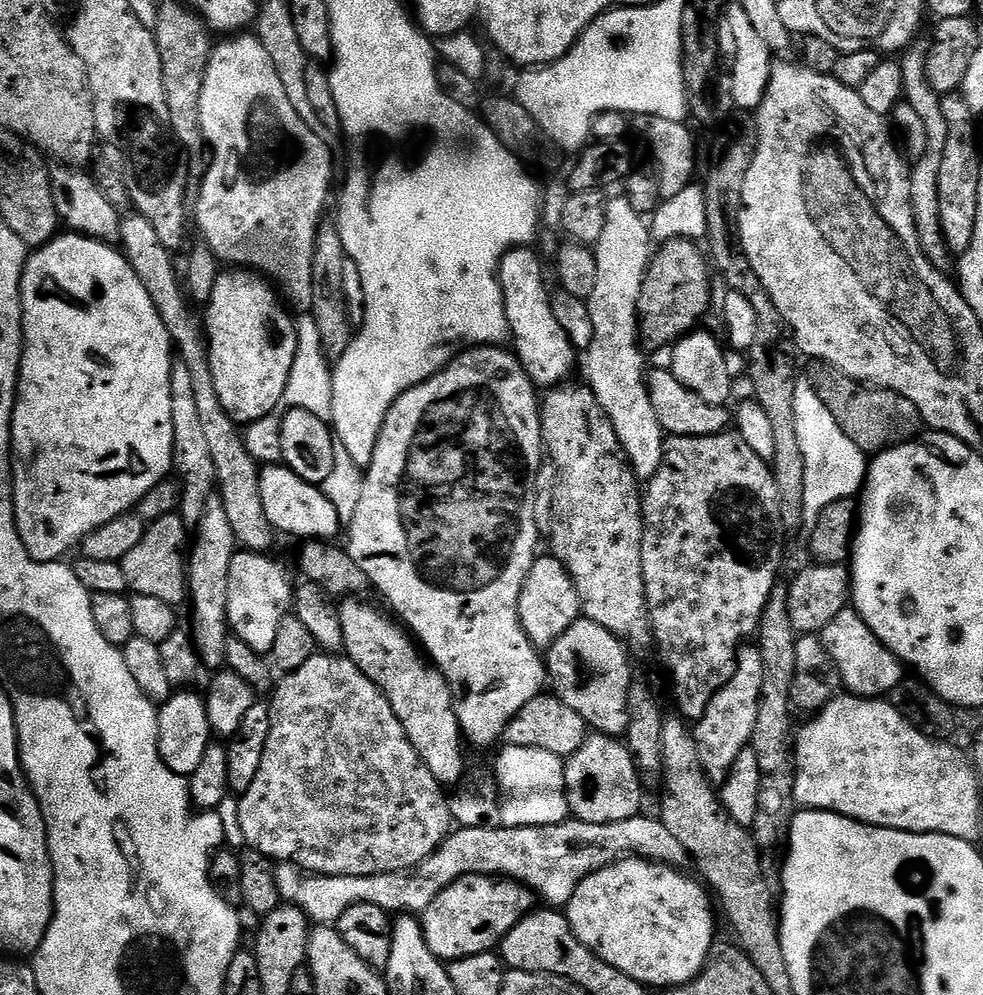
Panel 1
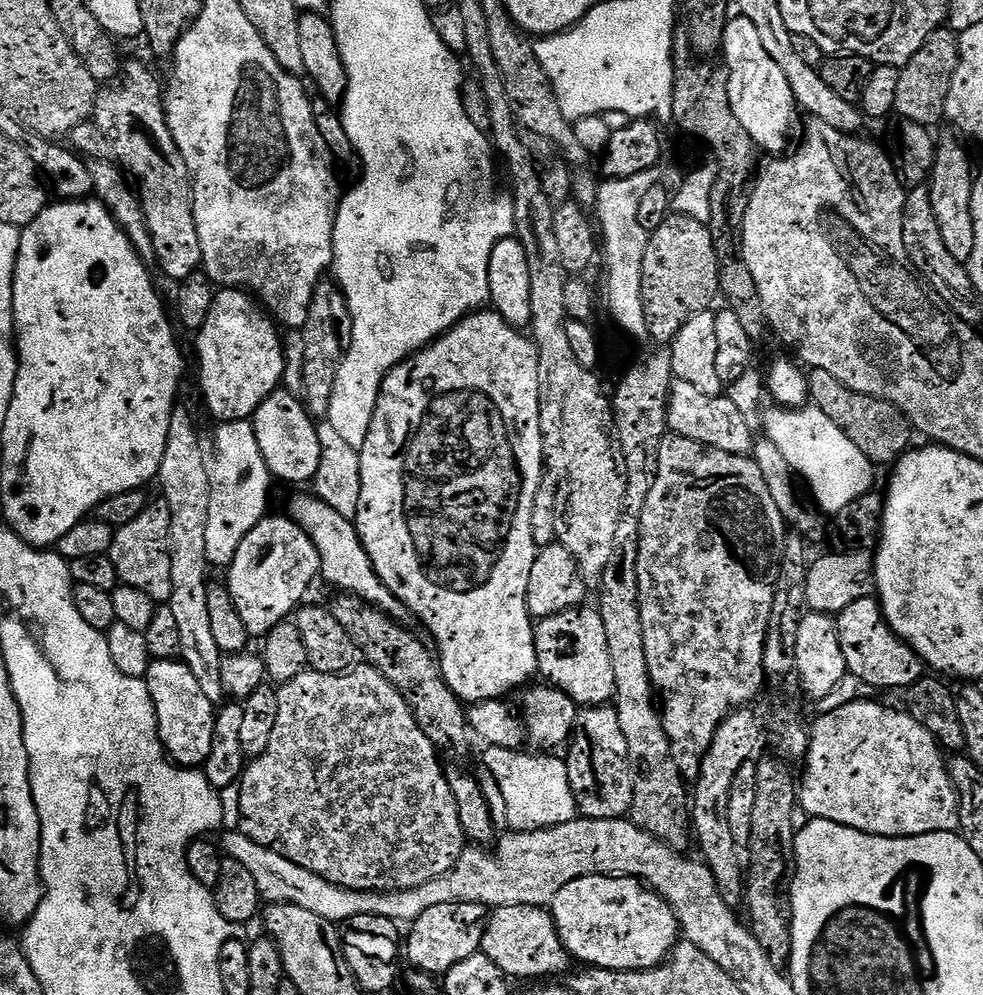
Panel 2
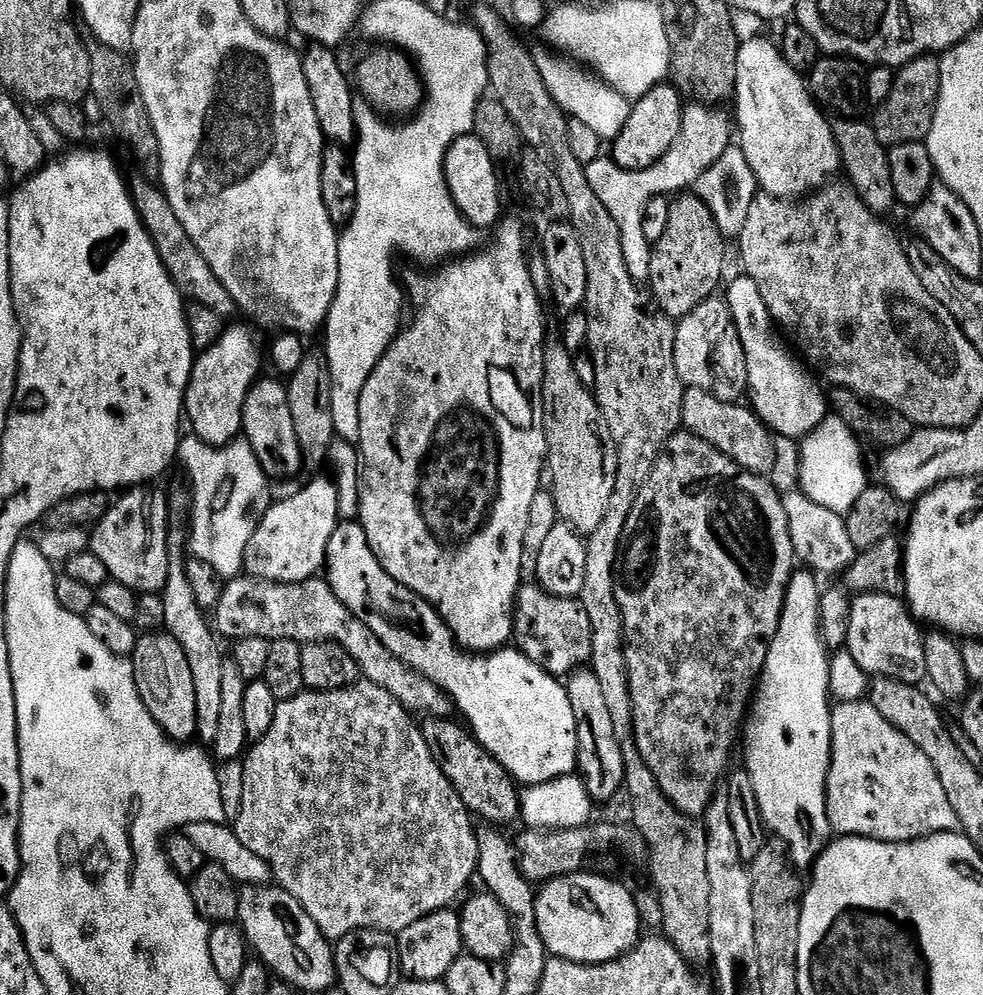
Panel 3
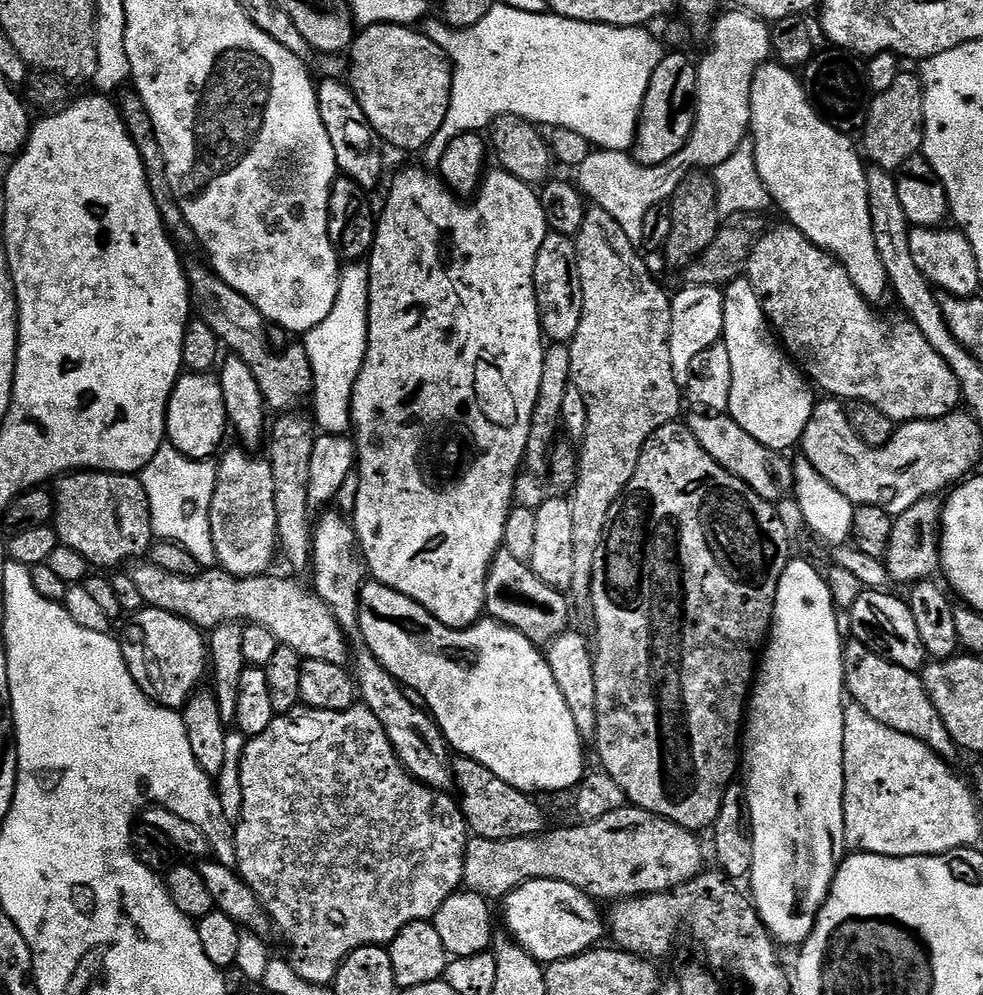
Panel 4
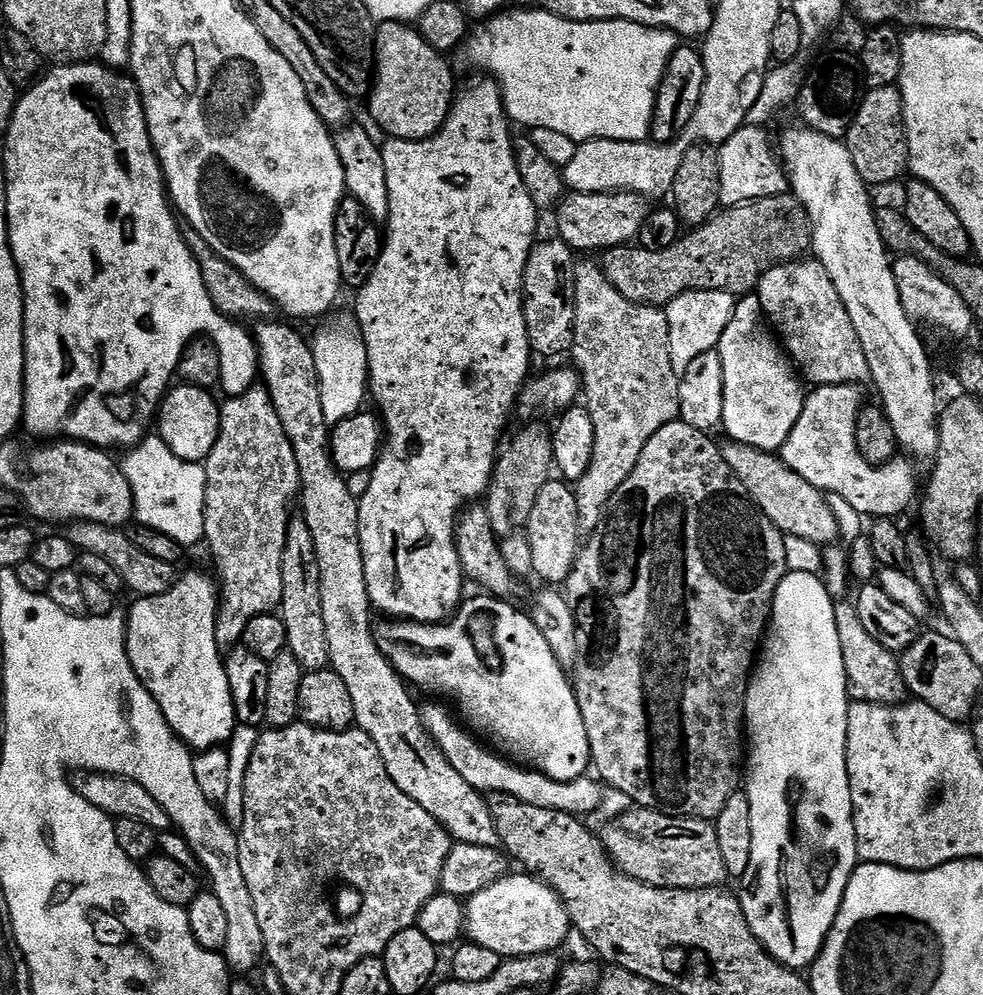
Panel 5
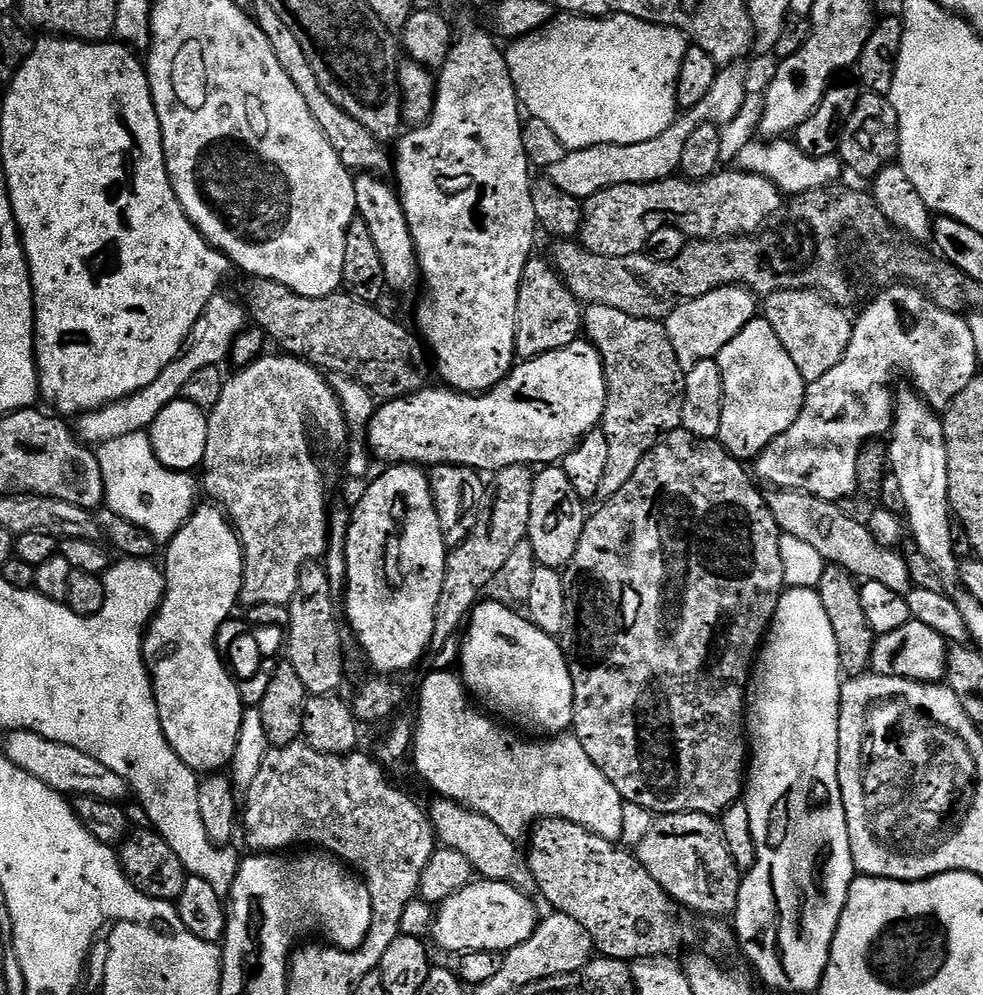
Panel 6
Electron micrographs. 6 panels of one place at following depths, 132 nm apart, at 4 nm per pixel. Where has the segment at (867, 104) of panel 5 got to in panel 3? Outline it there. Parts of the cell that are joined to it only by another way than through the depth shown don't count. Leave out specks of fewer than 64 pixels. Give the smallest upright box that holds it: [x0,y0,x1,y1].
[874,55,940,146]

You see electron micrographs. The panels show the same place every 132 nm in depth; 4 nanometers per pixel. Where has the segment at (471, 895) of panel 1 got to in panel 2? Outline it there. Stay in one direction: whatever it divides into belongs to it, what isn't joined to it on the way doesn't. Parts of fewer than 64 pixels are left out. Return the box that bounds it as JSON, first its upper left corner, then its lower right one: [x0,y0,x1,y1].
[406,904,490,974]

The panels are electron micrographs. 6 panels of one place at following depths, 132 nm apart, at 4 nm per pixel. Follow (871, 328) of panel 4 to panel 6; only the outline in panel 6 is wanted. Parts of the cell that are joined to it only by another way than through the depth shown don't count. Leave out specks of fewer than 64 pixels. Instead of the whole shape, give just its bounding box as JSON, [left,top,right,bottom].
[762,288,854,382]

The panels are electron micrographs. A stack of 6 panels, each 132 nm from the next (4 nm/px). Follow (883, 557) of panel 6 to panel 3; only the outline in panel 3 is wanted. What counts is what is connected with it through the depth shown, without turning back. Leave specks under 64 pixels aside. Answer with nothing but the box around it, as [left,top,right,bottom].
[683,388,776,477]

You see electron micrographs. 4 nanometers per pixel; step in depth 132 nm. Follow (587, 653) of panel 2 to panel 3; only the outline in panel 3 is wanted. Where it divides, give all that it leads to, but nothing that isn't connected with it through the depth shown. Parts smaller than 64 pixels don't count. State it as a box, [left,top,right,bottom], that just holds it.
[514,583,592,678]

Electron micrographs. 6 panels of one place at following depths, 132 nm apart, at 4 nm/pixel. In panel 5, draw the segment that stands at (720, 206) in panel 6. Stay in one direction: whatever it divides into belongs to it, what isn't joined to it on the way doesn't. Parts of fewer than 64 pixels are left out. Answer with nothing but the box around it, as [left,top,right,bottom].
[555,191,650,254]

